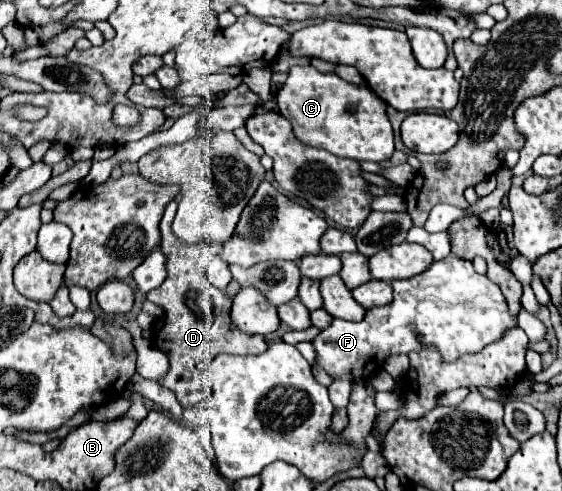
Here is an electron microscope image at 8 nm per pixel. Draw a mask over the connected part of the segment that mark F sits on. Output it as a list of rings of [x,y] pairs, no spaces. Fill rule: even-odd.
[[[455,254],[433,262],[433,266],[409,280],[393,282],[395,302],[367,310],[361,322],[333,320],[315,340],[317,366],[333,376],[331,402],[335,408],[345,408],[353,382],[371,378],[373,370],[381,368],[391,354],[409,354],[421,346],[439,348],[445,362],[453,362],[467,352],[483,350],[487,344],[497,342],[511,328],[517,328],[517,318],[509,312],[507,300],[499,286],[487,276],[473,270],[469,260]]]

